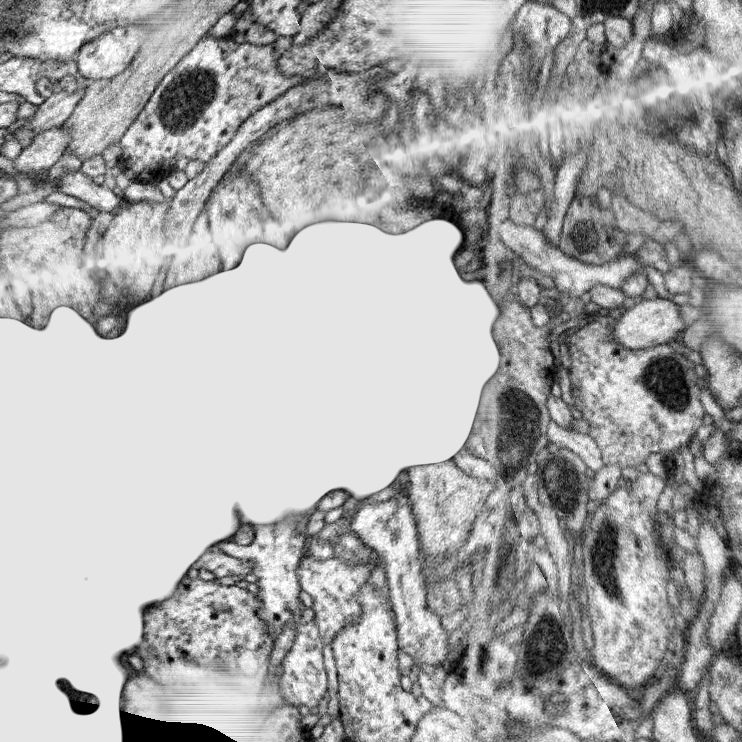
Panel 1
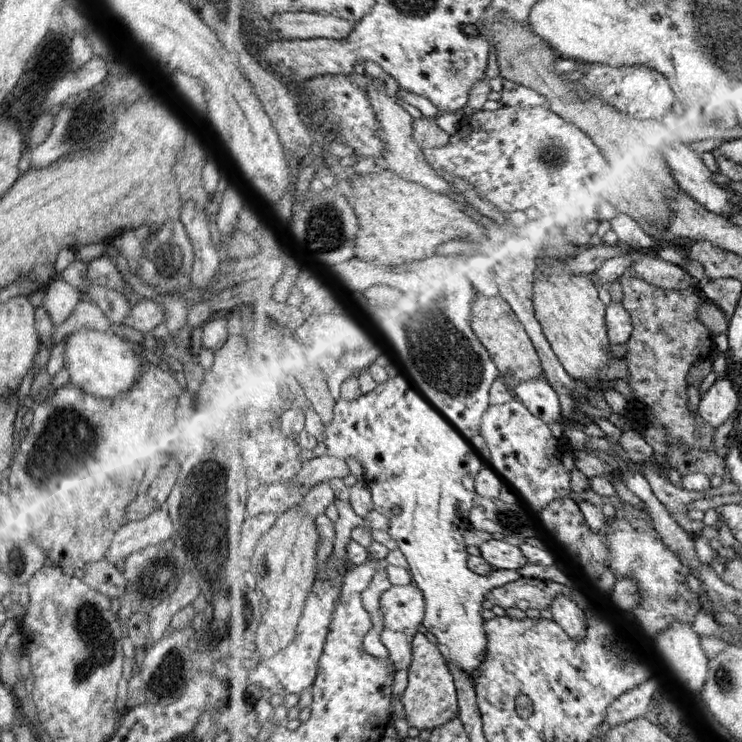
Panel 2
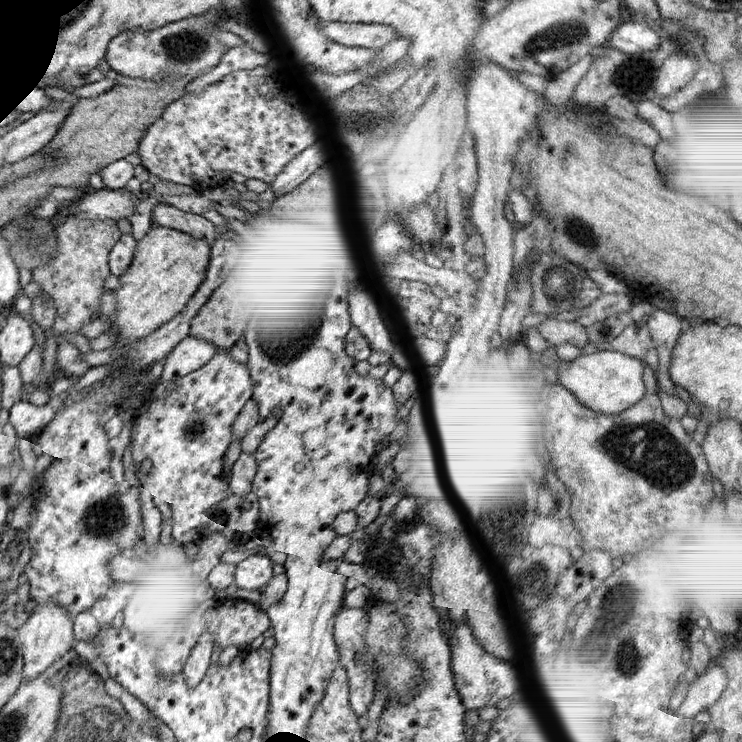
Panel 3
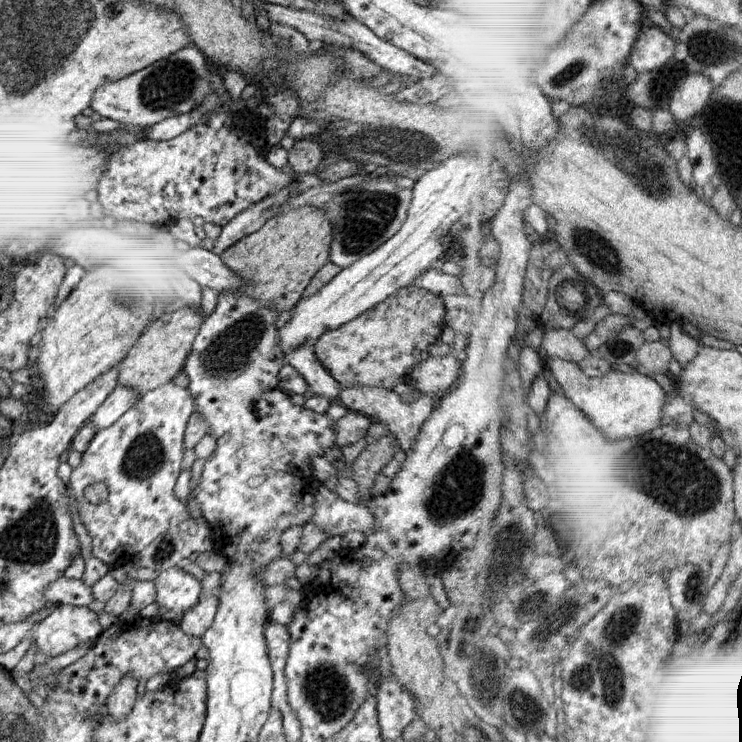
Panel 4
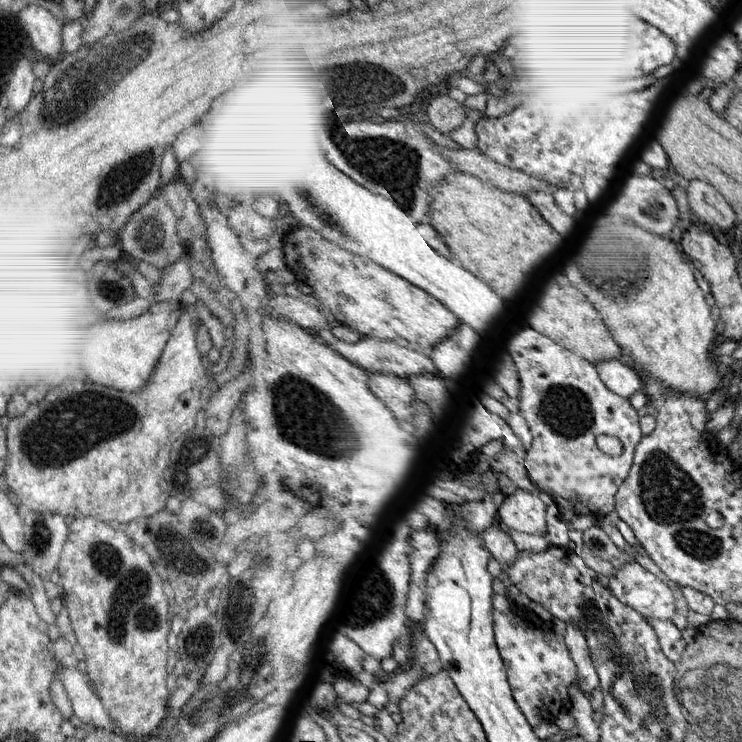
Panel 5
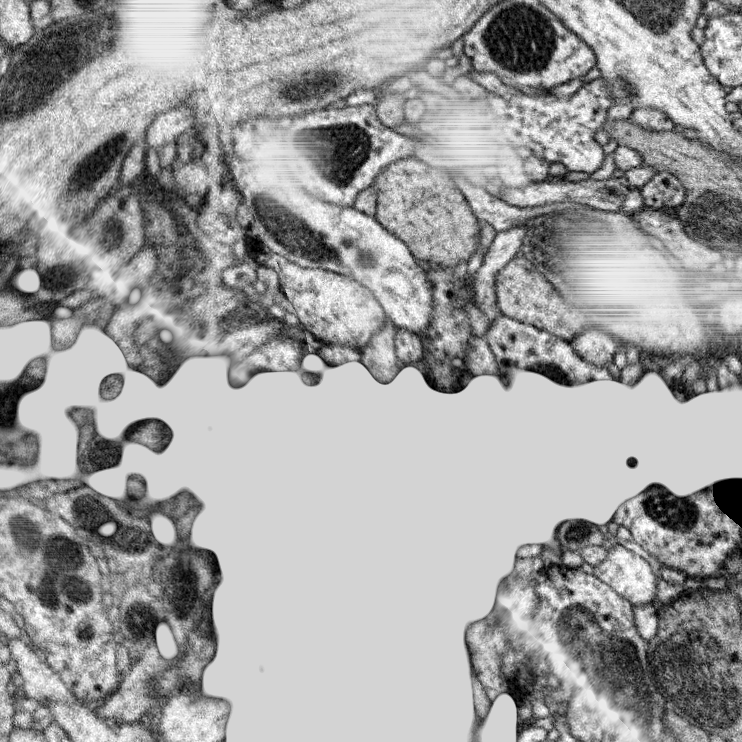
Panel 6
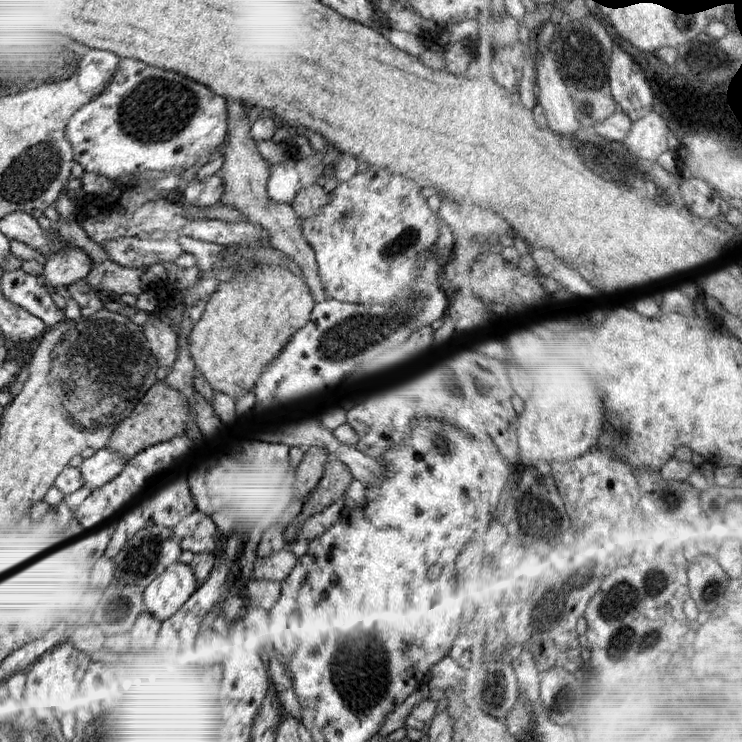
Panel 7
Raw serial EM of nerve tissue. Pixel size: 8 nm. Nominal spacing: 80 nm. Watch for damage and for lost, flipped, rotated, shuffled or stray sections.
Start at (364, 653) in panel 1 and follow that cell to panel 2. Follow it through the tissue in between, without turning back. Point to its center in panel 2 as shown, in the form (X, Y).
(339, 737)

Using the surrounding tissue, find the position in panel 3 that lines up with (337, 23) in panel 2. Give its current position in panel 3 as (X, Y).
(342, 29)

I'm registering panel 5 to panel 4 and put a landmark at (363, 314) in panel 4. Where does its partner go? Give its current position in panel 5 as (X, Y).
(375, 260)

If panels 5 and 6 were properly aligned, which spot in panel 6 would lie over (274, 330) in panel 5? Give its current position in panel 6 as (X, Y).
(232, 322)

